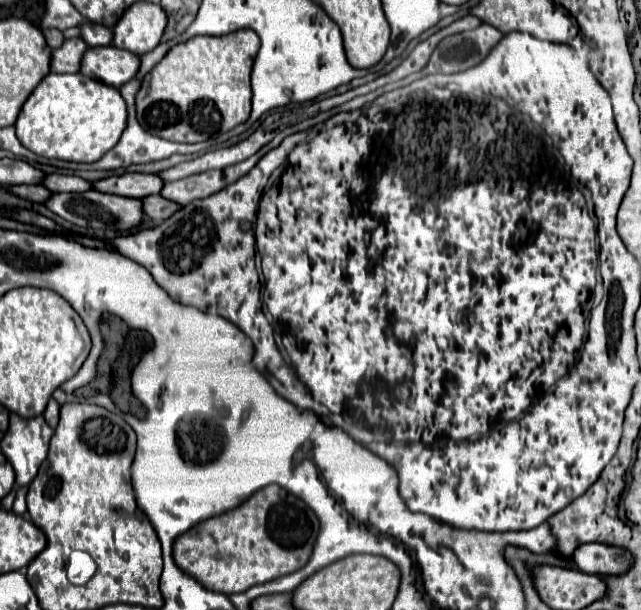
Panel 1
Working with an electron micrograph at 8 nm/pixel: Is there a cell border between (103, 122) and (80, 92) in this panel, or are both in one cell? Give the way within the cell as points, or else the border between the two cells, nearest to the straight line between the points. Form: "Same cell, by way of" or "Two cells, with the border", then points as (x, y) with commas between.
Same cell, by way of (97, 119), (91, 112)

